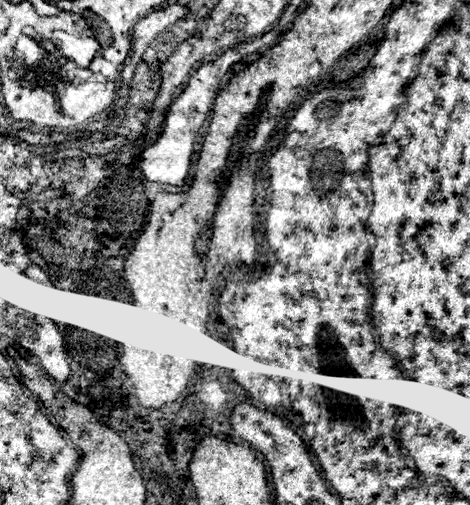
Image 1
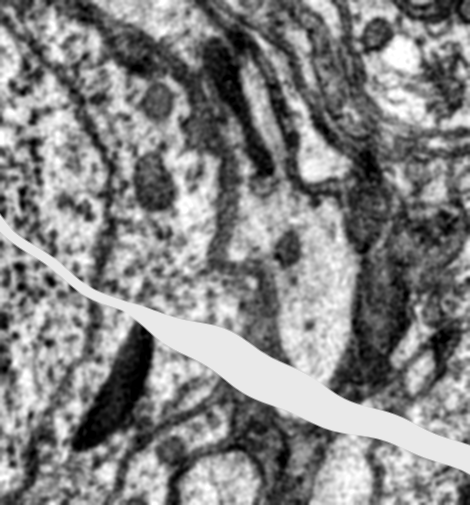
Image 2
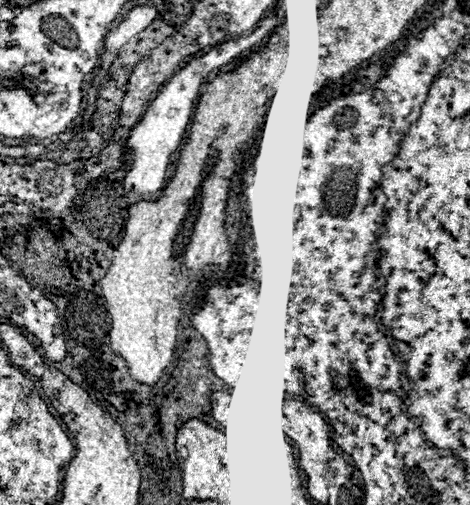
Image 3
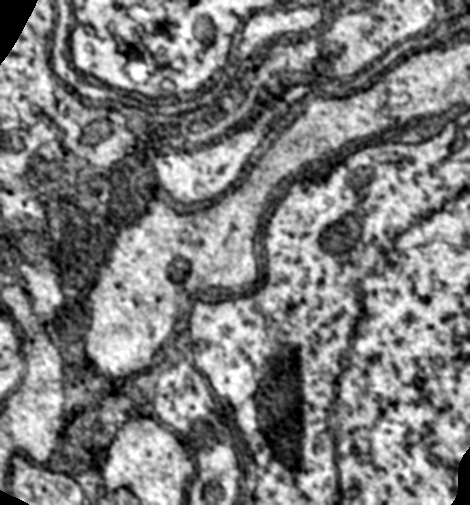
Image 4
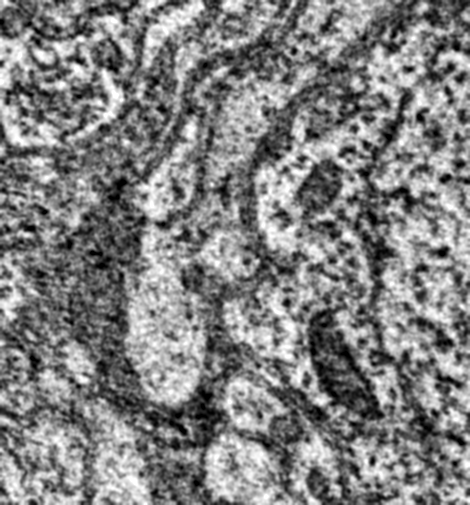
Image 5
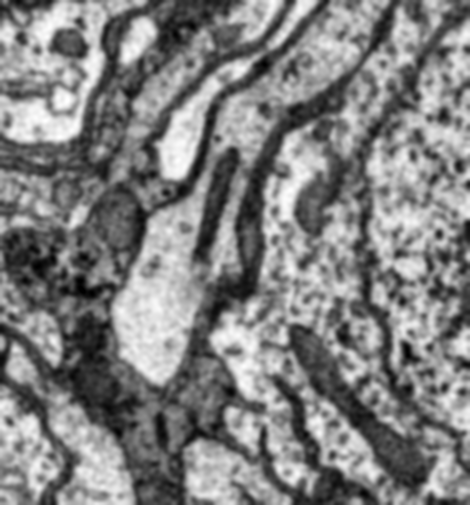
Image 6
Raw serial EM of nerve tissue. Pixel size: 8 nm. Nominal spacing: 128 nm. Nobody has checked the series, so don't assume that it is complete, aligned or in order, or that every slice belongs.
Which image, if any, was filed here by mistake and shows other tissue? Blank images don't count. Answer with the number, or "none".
none

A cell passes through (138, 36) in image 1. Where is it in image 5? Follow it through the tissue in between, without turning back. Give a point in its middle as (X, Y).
(157, 32)

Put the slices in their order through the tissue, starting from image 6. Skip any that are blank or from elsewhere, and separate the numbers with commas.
6, 3, 1, 2, 5, 4

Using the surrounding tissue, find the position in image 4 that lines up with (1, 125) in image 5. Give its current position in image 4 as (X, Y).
(79, 37)

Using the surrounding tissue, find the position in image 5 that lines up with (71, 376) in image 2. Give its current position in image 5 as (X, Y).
(391, 364)

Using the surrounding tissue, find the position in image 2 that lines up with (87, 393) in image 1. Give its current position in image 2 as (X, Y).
(384, 366)

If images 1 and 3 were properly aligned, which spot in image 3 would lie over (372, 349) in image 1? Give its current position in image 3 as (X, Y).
(385, 353)

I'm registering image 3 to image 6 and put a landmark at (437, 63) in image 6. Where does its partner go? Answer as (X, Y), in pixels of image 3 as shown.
(454, 79)

